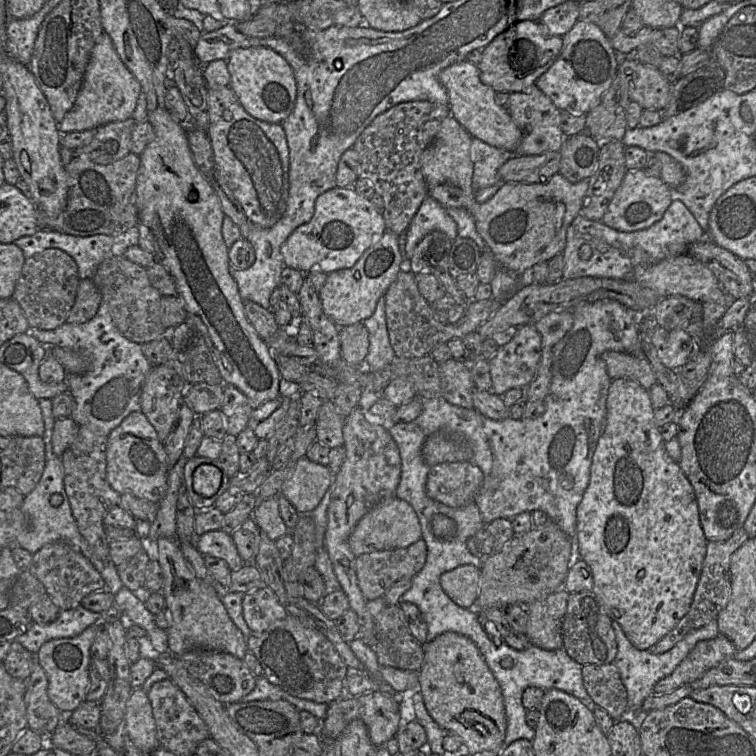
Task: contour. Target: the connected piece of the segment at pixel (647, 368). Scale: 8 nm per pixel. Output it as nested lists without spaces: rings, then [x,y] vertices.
[[[606,351],[601,355],[609,377],[627,378],[637,382],[646,390],[657,383],[656,376],[644,355],[631,355],[616,351]]]

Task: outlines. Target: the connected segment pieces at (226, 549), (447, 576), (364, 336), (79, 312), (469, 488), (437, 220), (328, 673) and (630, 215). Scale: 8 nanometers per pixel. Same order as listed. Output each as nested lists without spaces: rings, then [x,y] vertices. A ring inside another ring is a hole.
[[[222,529],[208,531],[196,537],[195,546],[202,555],[208,554],[225,560],[231,572],[244,565],[231,534]]]
[[[473,565],[459,566],[443,573],[440,585],[455,604],[473,609],[479,595],[480,570]]]
[[[357,322],[339,328],[339,341],[342,359],[351,366],[359,366],[364,361],[369,347],[368,331]]]
[[[92,279],[79,280],[75,303],[66,320],[67,323],[84,323],[98,311],[102,295]]]
[[[469,461],[444,462],[430,467],[427,495],[451,508],[461,508],[475,503],[484,480],[481,469]]]
[[[427,196],[406,229],[398,237],[402,260],[410,260],[416,245],[433,231],[444,233],[450,240],[458,237],[454,220],[438,202]]]
[[[288,615],[261,633],[252,632],[246,643],[248,651],[261,664],[262,676],[290,695],[326,704],[346,696],[344,693],[344,679],[347,674],[347,666],[329,639],[313,624],[308,624],[295,616]]]
[[[643,169],[628,170],[610,202],[602,222],[622,232],[647,229],[662,219],[673,200],[674,190],[661,177],[648,176]]]

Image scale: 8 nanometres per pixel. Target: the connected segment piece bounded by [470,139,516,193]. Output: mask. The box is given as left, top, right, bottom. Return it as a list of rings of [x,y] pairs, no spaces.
[[[472,139],[470,143],[470,158],[471,161],[473,162],[473,175],[472,175],[472,188],[474,192],[476,193],[478,190],[483,189],[488,186],[493,186],[496,184],[501,184],[502,180],[499,176],[499,168],[510,158],[511,155],[516,155],[516,154],[511,154],[508,153],[505,150],[490,146],[478,139]]]

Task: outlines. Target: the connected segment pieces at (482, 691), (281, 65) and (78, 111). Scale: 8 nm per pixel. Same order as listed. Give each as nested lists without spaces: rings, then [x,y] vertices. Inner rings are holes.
[[[444,632],[424,644],[424,659],[418,673],[419,692],[434,721],[445,731],[456,734],[464,750],[471,755],[501,751],[506,735],[507,719],[500,685],[476,644],[456,632]]]
[[[256,46],[231,51],[227,61],[230,87],[243,108],[254,118],[282,123],[292,112],[297,95],[296,80],[287,61],[271,48]]]
[[[103,31],[91,51],[74,105],[59,124],[59,131],[62,135],[72,131],[97,129],[105,123],[126,120],[132,117],[140,93],[140,83],[120,59],[111,37]]]

